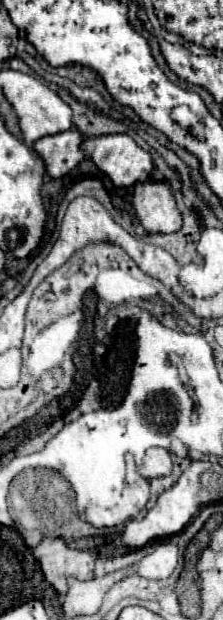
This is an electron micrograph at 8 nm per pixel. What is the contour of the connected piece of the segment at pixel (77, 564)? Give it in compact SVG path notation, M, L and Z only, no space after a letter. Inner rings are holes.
M43 539L33 555L41 563L45 579L61 595L67 593L67 577L77 577L81 581L93 579L95 557L89 551L69 549L61 539Z

